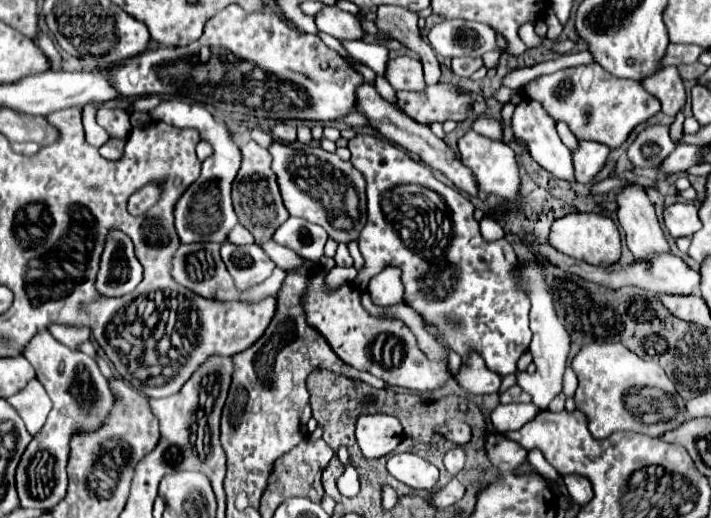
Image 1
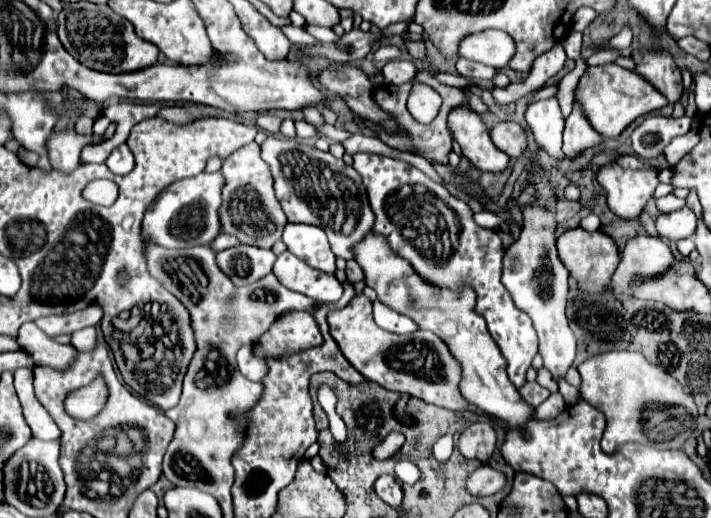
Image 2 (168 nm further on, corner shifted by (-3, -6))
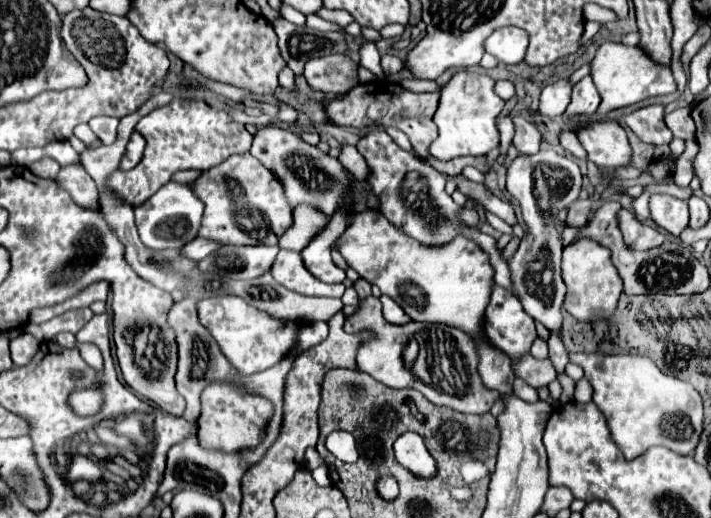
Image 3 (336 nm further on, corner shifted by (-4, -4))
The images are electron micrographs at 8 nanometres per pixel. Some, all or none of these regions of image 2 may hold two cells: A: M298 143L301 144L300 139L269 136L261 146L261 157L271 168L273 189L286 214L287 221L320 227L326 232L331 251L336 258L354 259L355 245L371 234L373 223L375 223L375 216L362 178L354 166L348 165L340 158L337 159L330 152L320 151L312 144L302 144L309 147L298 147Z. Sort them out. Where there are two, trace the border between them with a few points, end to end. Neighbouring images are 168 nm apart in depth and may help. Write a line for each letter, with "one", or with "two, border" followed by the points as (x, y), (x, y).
A: one

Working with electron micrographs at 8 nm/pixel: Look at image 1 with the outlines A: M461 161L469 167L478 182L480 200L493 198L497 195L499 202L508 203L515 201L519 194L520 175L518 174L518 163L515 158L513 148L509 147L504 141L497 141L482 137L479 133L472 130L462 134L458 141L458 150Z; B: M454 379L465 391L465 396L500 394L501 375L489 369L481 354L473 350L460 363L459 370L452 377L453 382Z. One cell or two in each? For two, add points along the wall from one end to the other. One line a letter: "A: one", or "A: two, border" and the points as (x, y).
A: one
B: one

